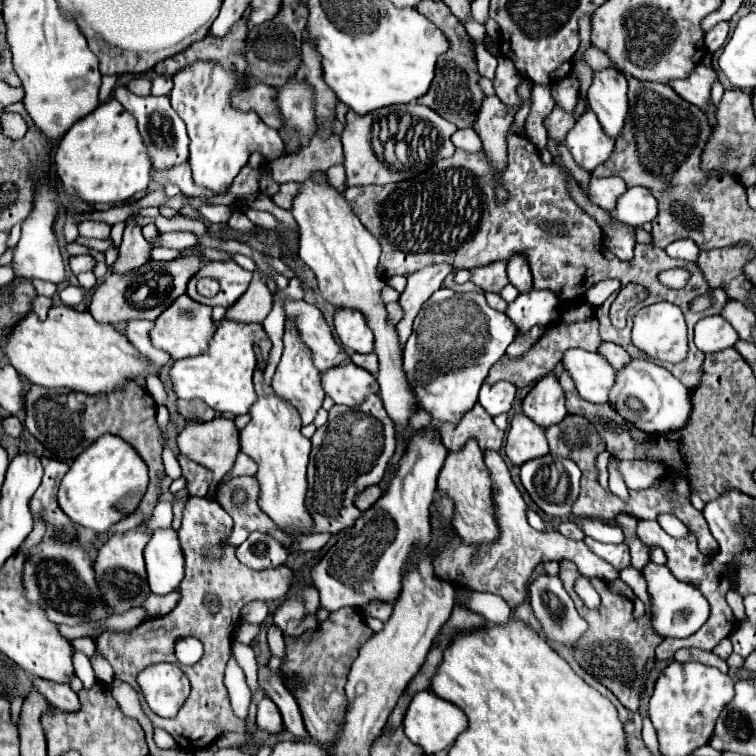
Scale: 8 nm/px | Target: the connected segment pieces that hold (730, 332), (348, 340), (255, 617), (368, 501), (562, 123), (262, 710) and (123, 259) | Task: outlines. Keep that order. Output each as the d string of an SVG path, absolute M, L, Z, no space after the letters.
M708 316L695 325L694 343L706 354L732 348L736 342L736 330L722 316Z
M340 308L334 316L334 328L342 346L350 352L374 352L374 334L370 332L364 314L352 308Z
M250 602L242 610L242 618L248 622L262 624L266 620L266 616L268 616L268 604L264 604L264 602Z
M368 486L364 492L358 492L354 504L356 504L356 508L360 508L364 512L364 510L368 510L378 500L380 494L382 494L380 486Z
M556 106L550 116L544 120L544 126L548 130L548 136L552 136L554 140L564 140L566 132L572 128L572 124L576 122L574 112L564 112L560 106Z
M262 698L262 702L258 704L258 728L260 730L266 730L270 734L280 734L284 728L282 724L282 716L276 708L276 704L270 700L270 698Z
M130 222L130 224L126 224L124 240L120 244L120 254L118 254L118 260L114 262L112 270L130 272L134 268L140 268L142 264L146 264L150 260L148 252L150 252L150 244L144 240L140 224Z

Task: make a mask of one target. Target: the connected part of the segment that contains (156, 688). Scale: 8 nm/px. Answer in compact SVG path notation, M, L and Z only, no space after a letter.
M152 664L138 674L140 690L150 710L162 718L172 718L190 694L190 682L178 664Z

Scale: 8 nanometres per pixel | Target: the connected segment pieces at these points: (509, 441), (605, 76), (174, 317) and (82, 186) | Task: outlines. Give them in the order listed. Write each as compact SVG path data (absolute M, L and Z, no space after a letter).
M516 414L510 422L508 438L506 438L506 456L512 464L520 466L532 458L540 458L548 454L548 442L544 436L544 428L534 424L528 416Z
M604 68L594 72L592 86L588 88L588 104L598 116L604 132L616 140L624 130L624 122L628 116L628 82L626 78L612 70Z
M186 294L176 298L172 306L168 306L158 318L154 328L150 330L150 340L156 348L164 350L170 354L172 360L180 360L180 358L188 358L188 356L196 356L198 352L204 352L208 348L208 340L214 334L214 326L212 326L212 318L210 318L212 308L194 302L192 298L188 298Z
M108 100L88 116L80 118L60 140L54 162L56 162L56 172L62 182L62 188L70 196L76 196L90 204L118 204L118 202L130 200L134 194L144 192L148 188L150 170L152 170L146 146L136 128L136 120L116 100Z

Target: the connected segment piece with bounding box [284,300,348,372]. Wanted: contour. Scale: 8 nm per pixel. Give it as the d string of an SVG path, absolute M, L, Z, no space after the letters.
M286 300L284 312L286 312L286 318L296 324L298 336L312 352L314 366L320 372L332 366L338 366L348 358L342 346L336 344L332 330L328 328L322 312L316 306L306 304L304 300Z

